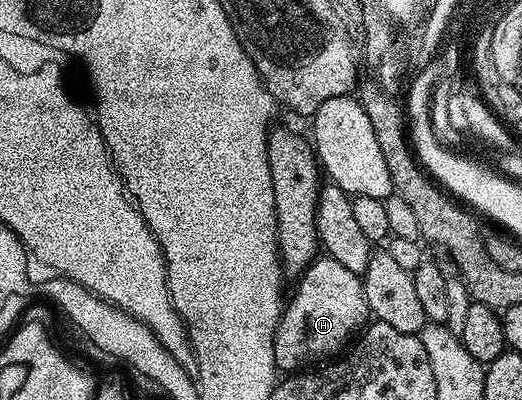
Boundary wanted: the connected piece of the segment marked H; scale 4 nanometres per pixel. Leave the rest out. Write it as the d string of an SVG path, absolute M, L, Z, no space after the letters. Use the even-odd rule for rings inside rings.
M325 255L315 257L297 281L298 286L295 287L291 297L289 294L282 318L274 328L274 358L279 370L286 375L317 366L333 358L335 356L333 353L350 336L353 338L367 324L371 316L361 276L353 273L348 267L336 263L336 259Z

